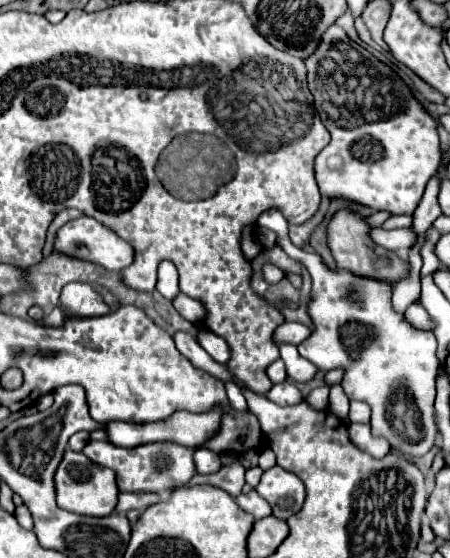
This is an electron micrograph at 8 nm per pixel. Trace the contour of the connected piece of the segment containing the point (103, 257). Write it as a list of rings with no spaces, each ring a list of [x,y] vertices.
[[[80,216],[80,218],[70,220],[68,224],[64,224],[58,230],[54,248],[64,252],[64,254],[68,254],[68,256],[76,256],[80,260],[88,260],[88,262],[100,264],[106,270],[114,270],[114,272],[120,272],[126,266],[130,266],[130,262],[134,262],[134,248],[126,240],[122,240],[112,228],[100,224],[98,220],[94,220],[90,216]]]

